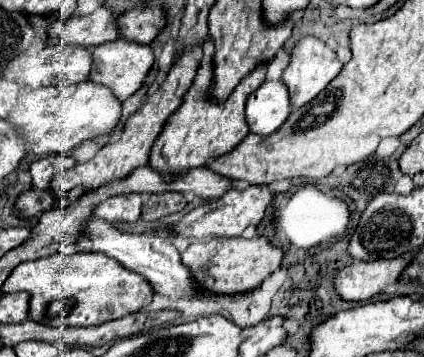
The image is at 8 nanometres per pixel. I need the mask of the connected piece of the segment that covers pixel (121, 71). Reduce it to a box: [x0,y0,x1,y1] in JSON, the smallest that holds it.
[89,38,153,102]

